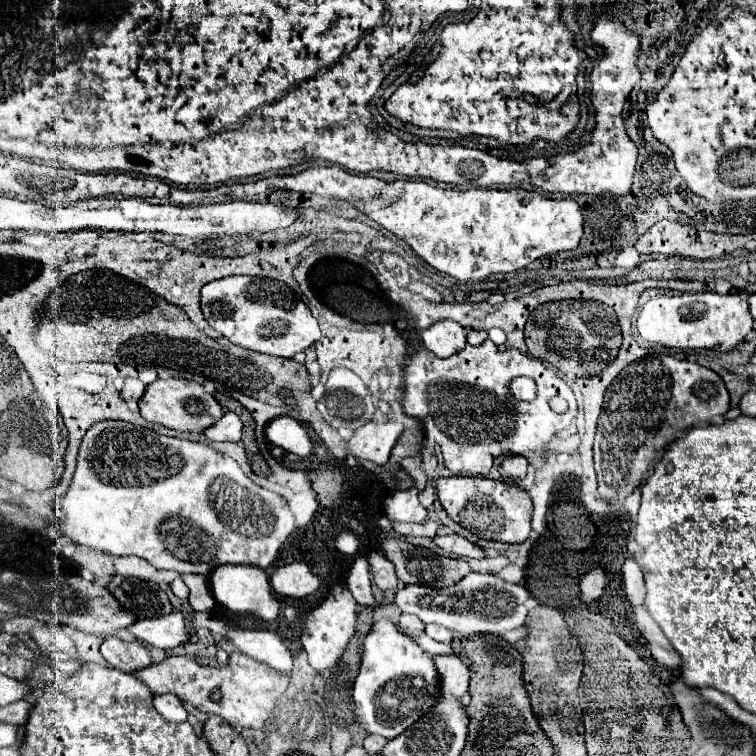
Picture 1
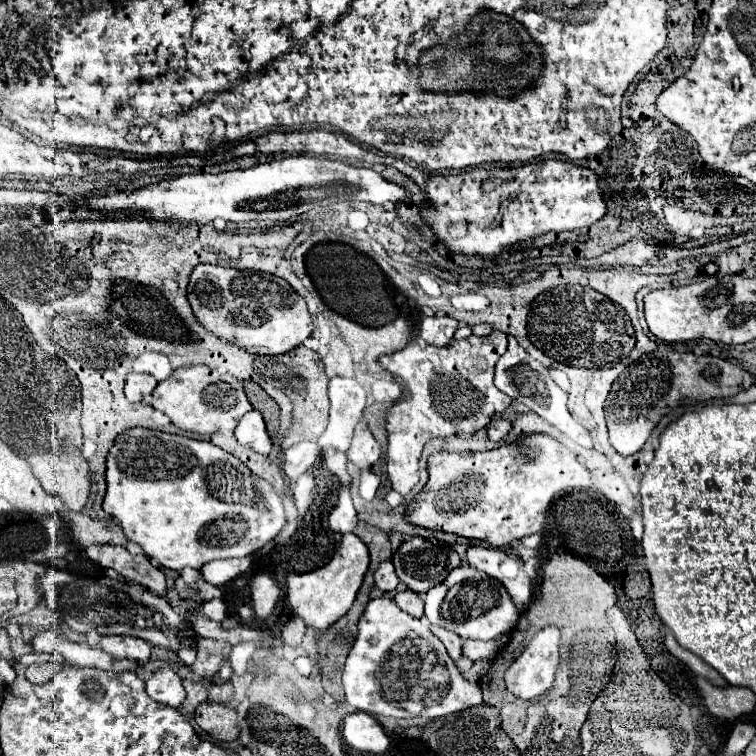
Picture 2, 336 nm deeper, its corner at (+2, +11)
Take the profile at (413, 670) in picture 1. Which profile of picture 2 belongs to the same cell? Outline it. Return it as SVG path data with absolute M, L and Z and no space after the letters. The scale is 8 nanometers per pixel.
M379 596L369 600L365 606L365 612L359 620L359 632L357 640L347 656L345 670L343 670L343 686L345 686L345 700L361 712L369 714L381 714L381 716L397 716L397 718L413 718L413 716L425 716L425 718L439 718L447 714L455 714L473 706L479 706L481 690L477 684L467 682L453 660L449 660L449 654L445 646L433 636L433 632L419 620L403 612L391 598Z

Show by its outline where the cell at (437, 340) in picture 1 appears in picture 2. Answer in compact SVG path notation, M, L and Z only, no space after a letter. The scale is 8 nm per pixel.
M431 316L423 318L419 336L431 346L449 346L459 322L451 316Z

